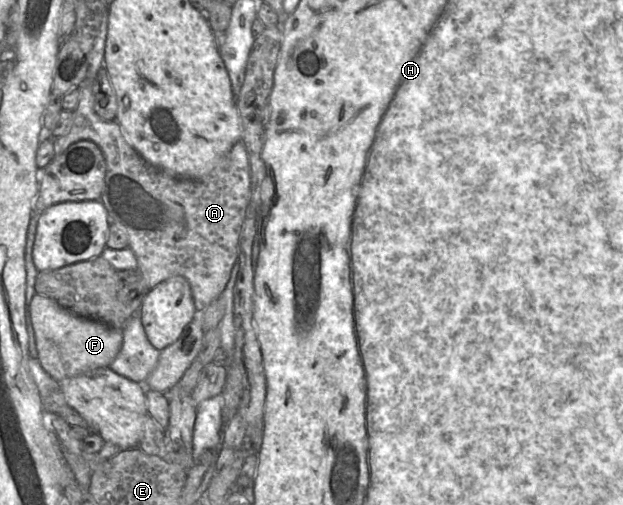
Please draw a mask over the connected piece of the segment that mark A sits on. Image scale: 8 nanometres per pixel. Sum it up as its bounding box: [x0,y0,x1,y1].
[54,79,252,312]

